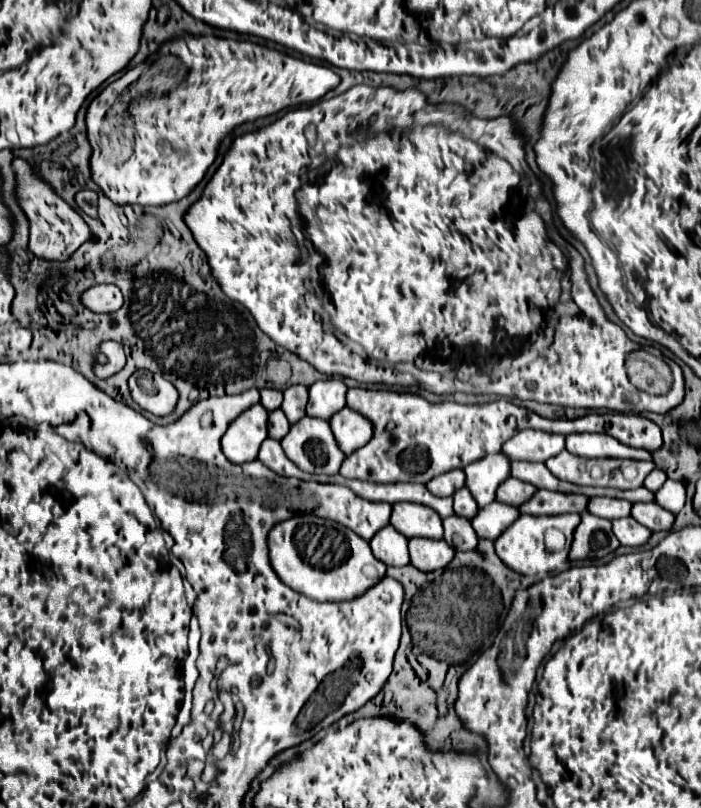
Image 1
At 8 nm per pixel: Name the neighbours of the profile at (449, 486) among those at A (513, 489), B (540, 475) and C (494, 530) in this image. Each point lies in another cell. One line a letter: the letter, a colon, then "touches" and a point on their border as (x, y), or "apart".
A: apart
B: apart
C: apart

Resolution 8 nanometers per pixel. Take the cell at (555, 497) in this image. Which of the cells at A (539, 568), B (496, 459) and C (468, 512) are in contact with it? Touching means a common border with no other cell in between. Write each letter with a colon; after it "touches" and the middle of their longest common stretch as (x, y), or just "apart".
A: touches (549, 514)
B: apart
C: apart

